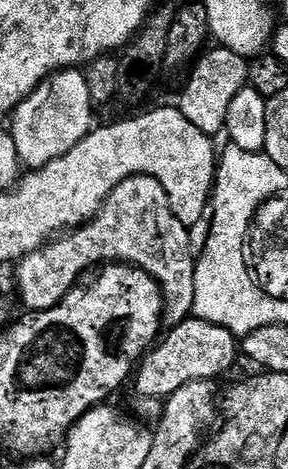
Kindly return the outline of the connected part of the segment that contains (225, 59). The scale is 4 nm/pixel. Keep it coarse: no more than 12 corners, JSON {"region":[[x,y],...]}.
{"region":[[209,47],[178,101],[183,116],[211,137],[225,131],[249,61]]}

